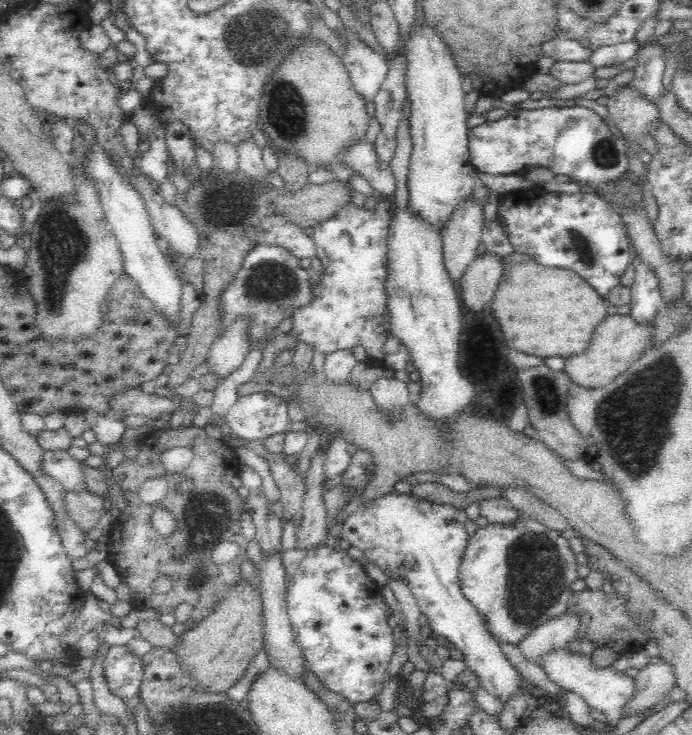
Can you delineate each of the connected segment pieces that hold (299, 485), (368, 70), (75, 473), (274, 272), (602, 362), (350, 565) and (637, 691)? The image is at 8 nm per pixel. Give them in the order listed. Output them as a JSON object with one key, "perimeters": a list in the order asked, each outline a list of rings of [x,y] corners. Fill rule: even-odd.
{"perimeters":[[[[276,460],[272,464],[272,474],[274,474],[274,481],[278,486],[278,492],[280,492],[281,524],[283,525],[286,518],[292,519],[292,516],[302,508],[302,500],[306,494],[306,473],[300,476],[291,466]]],[[[343,23],[335,36],[340,46],[344,47],[341,59],[352,79],[352,85],[366,97],[366,102],[372,102],[382,81],[386,80],[388,62],[382,54],[370,49],[348,24]]],[[[44,451],[40,460],[40,471],[61,485],[64,491],[79,491],[87,488],[80,462],[65,451]]],[[[258,243],[246,254],[242,268],[230,282],[228,290],[224,290],[222,299],[226,311],[222,329],[240,314],[248,314],[255,317],[251,325],[251,343],[263,337],[272,341],[282,320],[291,318],[294,308],[304,306],[311,299],[308,270],[300,267],[299,258],[288,247]]],[[[610,314],[598,324],[590,347],[582,354],[566,359],[563,372],[570,381],[585,388],[598,388],[613,382],[655,344],[655,324],[637,322],[632,314]]],[[[319,546],[309,551],[306,557],[301,560],[298,570],[296,570],[295,574],[287,583],[287,598],[285,600],[287,603],[287,615],[293,630],[294,642],[299,646],[303,657],[306,657],[310,661],[310,667],[316,673],[318,679],[322,680],[322,683],[328,689],[340,693],[346,700],[353,703],[367,701],[374,693],[378,693],[378,690],[382,688],[385,682],[383,676],[385,675],[387,666],[389,665],[388,661],[390,661],[395,647],[394,636],[392,635],[394,632],[392,631],[392,627],[388,625],[388,616],[392,616],[392,610],[390,610],[390,606],[386,604],[384,596],[380,593],[380,587],[374,583],[374,580],[370,579],[368,573],[356,562],[356,559],[350,557],[348,550],[342,549],[342,547],[340,547],[340,550],[336,550],[332,546]]],[[[653,659],[646,666],[638,669],[638,674],[633,677],[634,688],[631,697],[622,705],[619,718],[640,714],[642,710],[651,708],[656,702],[663,700],[667,693],[676,685],[675,674],[670,664],[663,659]]]]}

